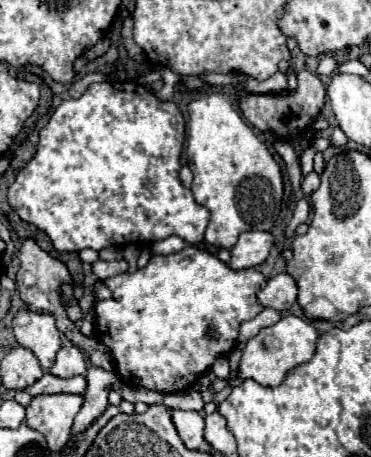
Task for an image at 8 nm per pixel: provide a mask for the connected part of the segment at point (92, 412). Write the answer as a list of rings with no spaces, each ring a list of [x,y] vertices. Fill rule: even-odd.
[[[94,364],[88,366],[88,374],[86,374],[88,392],[84,396],[82,410],[78,412],[78,416],[74,420],[72,434],[82,432],[88,424],[92,424],[104,412],[104,408],[108,406],[108,384],[112,384],[112,376],[116,376],[116,374],[106,372]]]

